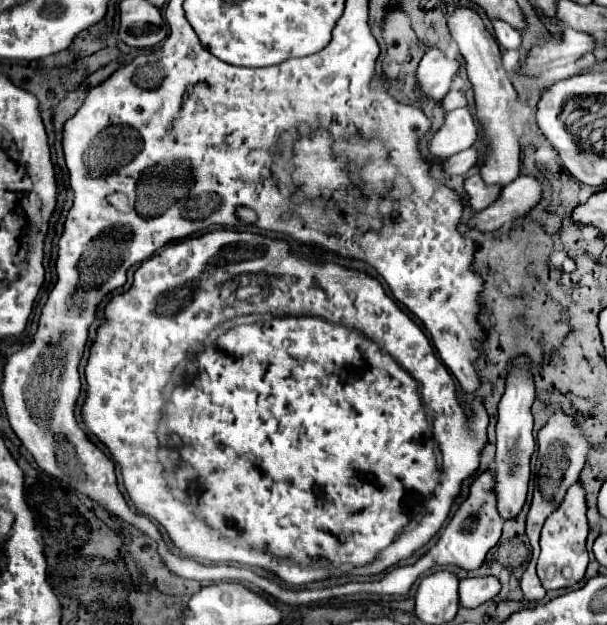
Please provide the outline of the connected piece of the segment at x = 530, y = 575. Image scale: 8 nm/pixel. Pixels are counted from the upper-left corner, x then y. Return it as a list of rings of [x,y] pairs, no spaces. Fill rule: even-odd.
[[[529,563],[527,571],[523,573],[521,591],[523,591],[525,601],[541,601],[545,597],[545,589],[541,587],[539,577],[535,575],[535,563]]]

